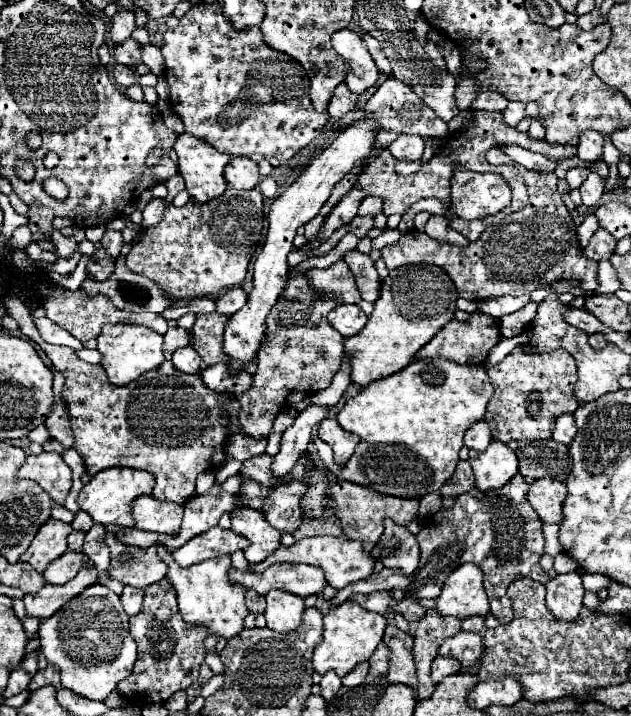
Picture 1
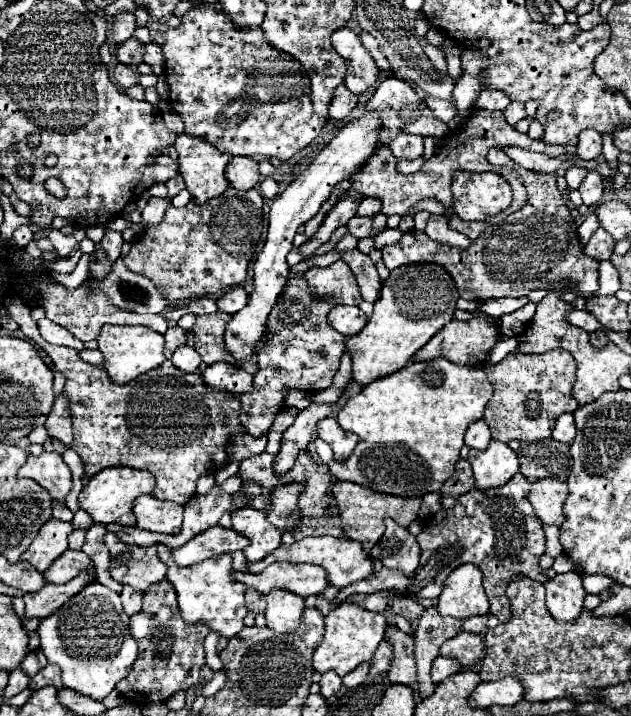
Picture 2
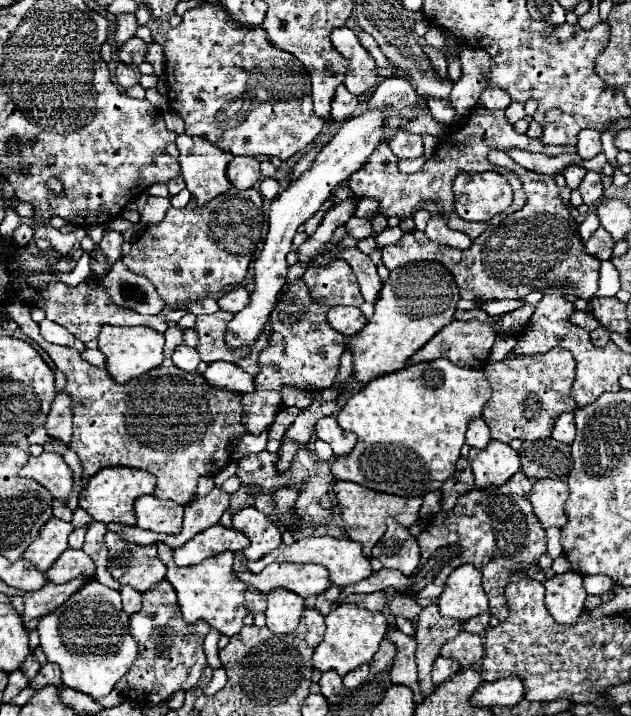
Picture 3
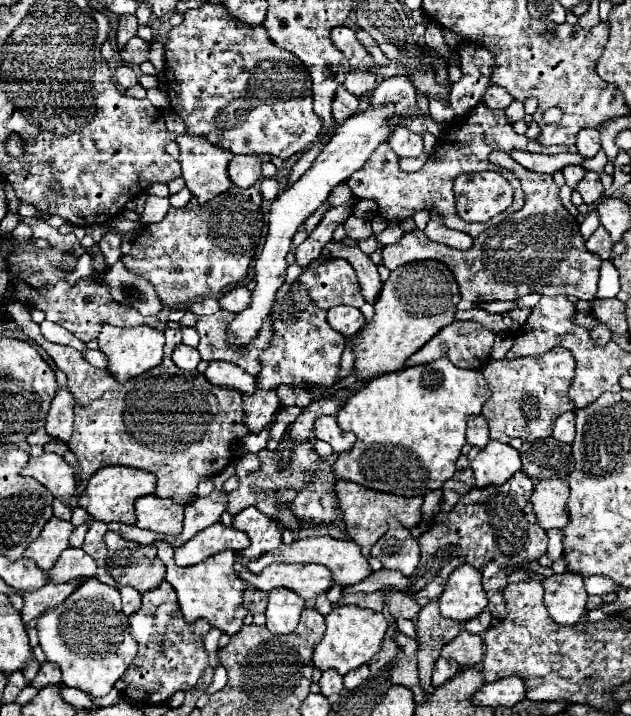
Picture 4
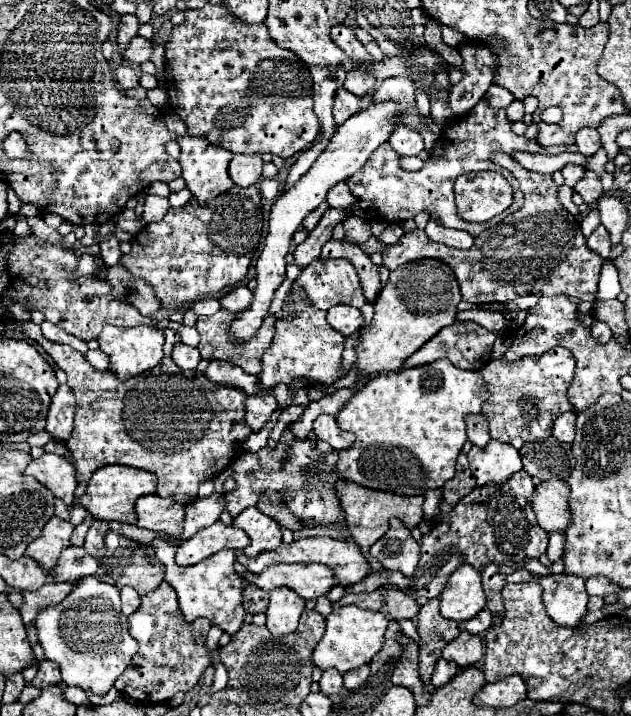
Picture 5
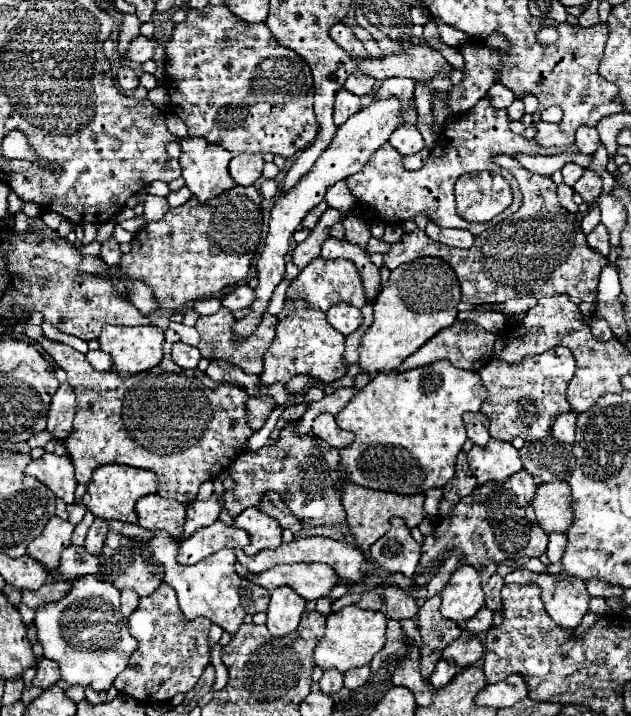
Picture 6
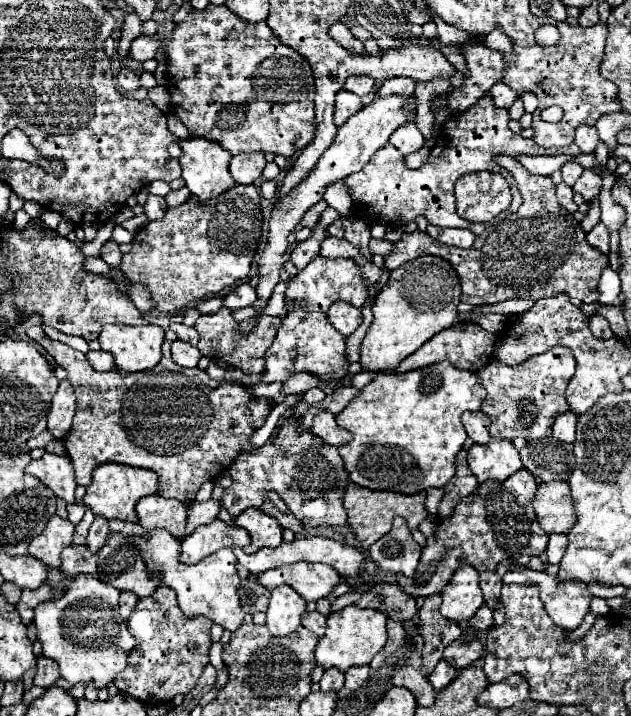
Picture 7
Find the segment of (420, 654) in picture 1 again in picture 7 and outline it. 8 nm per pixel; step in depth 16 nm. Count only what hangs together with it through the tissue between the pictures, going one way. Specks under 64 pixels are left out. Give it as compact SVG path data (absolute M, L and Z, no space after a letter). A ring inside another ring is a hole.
M440 594L426 598L424 606L418 610L418 626L420 626L420 636L424 640L424 650L422 650L422 674L428 676L438 660L442 660L442 652L446 644L452 640L458 640L462 630L456 622L440 616Z

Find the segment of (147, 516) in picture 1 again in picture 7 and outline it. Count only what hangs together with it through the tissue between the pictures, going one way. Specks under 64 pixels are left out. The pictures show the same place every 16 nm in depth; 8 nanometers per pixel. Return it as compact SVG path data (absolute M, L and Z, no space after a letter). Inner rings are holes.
M158 494L144 496L136 504L136 514L140 526L146 530L150 528L166 528L178 540L184 538L184 524L186 524L186 504L176 500L162 498Z

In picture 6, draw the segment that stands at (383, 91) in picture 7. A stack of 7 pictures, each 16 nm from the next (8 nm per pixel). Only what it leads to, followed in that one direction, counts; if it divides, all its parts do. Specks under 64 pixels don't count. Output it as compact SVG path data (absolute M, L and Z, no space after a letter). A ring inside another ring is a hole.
M388 78L380 84L380 88L376 90L374 98L376 100L384 100L384 98L400 98L402 106L400 110L406 112L408 120L406 124L418 126L418 110L414 106L414 80L410 78Z

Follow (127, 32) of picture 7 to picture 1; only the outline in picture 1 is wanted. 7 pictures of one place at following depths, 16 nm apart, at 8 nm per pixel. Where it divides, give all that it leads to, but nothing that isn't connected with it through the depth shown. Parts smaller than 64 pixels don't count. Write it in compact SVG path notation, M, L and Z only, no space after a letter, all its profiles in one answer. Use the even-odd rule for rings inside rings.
M120 8L114 14L114 18L112 18L112 28L110 28L112 42L122 42L122 40L130 38L134 28L136 28L136 24L134 24L134 12L126 10L126 8Z

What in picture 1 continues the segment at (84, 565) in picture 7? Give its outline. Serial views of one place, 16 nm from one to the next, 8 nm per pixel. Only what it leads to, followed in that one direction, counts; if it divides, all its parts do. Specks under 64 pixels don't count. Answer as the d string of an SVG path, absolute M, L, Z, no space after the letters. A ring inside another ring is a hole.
M66 552L64 556L60 556L52 564L48 564L48 568L42 572L44 582L54 584L54 586L66 584L68 580L72 580L76 576L80 566L84 566L84 558L86 556L82 556L82 552Z

